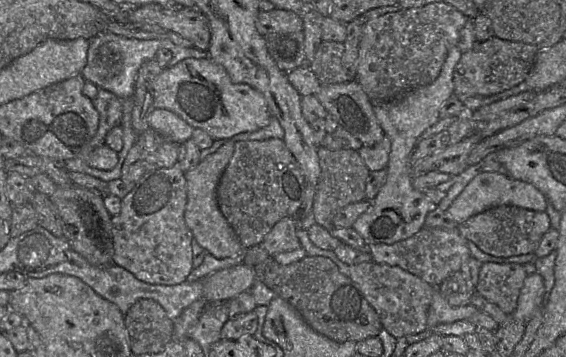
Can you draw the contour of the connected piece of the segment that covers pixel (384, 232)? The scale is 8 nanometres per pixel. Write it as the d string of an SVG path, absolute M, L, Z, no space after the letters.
M457 46L452 47L439 76L431 84L415 89L396 100L373 103L373 111L386 137L391 141L391 152L385 185L372 201L368 211L352 226L366 244L391 245L411 238L424 227L427 215L437 208L422 192L412 186L410 157L422 135L439 121L443 104L454 95L454 69L461 54Z

